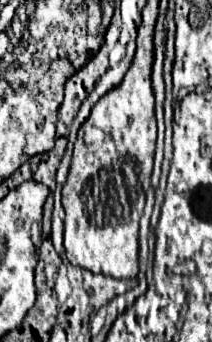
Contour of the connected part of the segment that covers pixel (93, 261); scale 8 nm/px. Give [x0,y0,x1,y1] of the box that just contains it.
[63,39,157,280]

